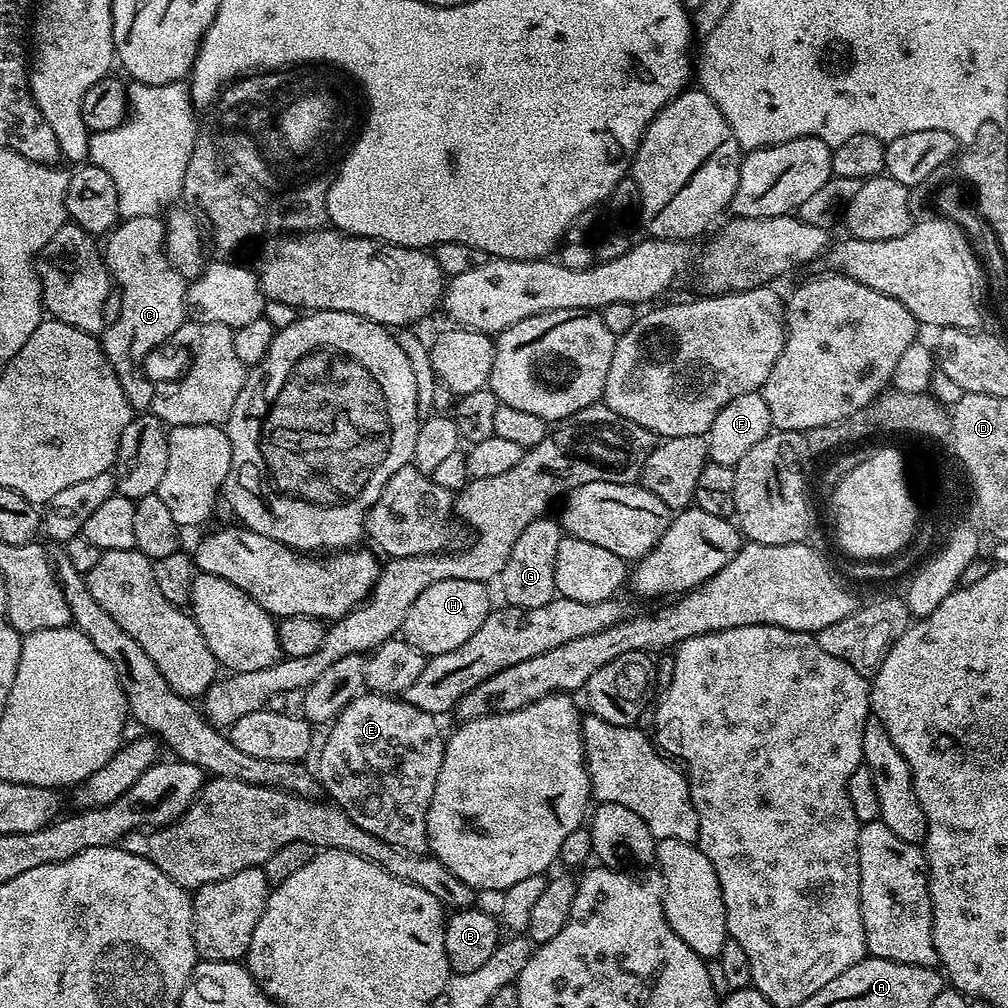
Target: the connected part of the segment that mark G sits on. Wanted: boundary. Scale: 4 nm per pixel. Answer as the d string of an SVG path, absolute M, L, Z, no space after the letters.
M541 518L530 522L526 530L522 530L518 542L514 542L514 550L510 550L510 558L506 558L506 566L498 577L498 584L504 587L504 596L513 608L537 608L546 606L546 602L556 599L558 593L554 582L554 558L558 558L558 542L562 529L555 519Z

